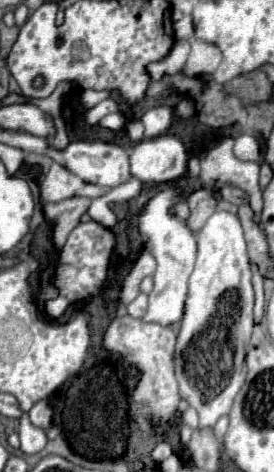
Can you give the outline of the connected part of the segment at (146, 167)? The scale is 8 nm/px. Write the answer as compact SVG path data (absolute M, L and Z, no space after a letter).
M164 134L130 148L132 174L146 184L174 182L186 174L188 152L180 138Z

